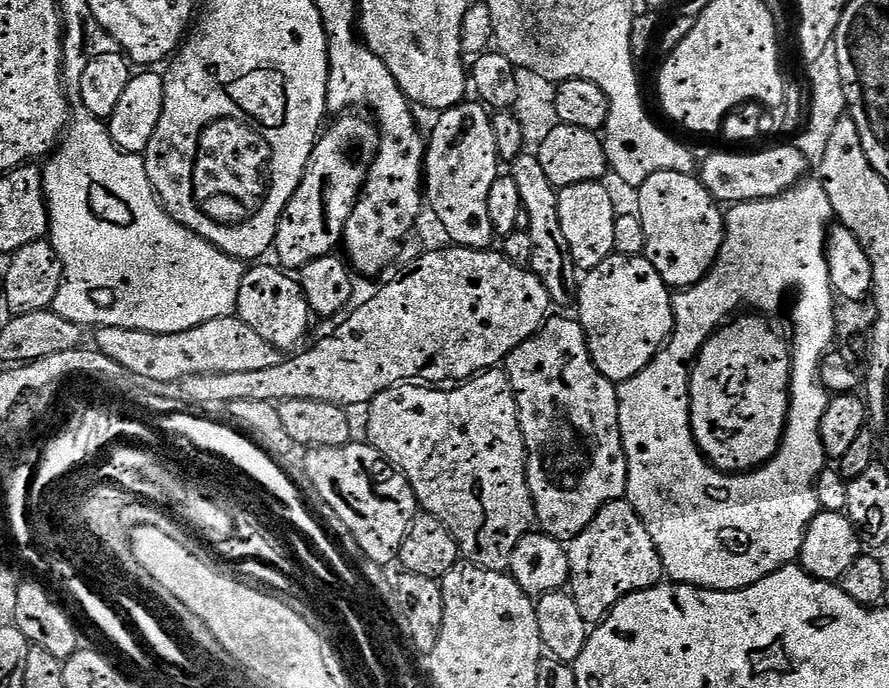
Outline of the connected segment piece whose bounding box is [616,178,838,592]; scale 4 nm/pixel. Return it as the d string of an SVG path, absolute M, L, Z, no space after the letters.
M805 179L788 192L770 197L769 200L731 205L726 212L724 244L716 263L703 280L673 295L672 312L676 315L676 326L668 337L668 343L639 374L617 387L618 418L628 459L626 499L646 526L662 558L669 581L695 588L709 588L715 592L733 592L754 586L754 582L774 574L780 568L795 565L800 559L806 530L812 525L816 513L821 511L816 480L826 467L820 423L830 399L828 389L823 383L812 388L814 372L798 374L800 370L794 368L791 405L788 409L790 422L784 428L780 447L771 460L755 470L729 474L713 467L696 444L691 424L690 369L699 358L704 344L720 329L720 315L736 305L738 298L750 298L750 303L767 307L775 304L778 290L787 284L796 284L800 288L800 308L790 320L793 329L802 334L804 326L818 322L818 326L826 330L828 320L838 320L838 297L832 289L827 250L833 220L830 198L826 196L819 179Z

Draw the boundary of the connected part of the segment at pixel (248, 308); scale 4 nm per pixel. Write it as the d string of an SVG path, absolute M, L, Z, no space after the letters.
M268 262L257 263L245 271L242 286L238 286L235 315L239 316L242 322L246 322L250 330L258 330L258 334L262 334L262 338L266 338L266 342L270 342L275 348L295 349L300 346L295 344L303 342L304 335L308 332L308 320L310 321L304 291L295 275L279 266L271 268L264 263Z

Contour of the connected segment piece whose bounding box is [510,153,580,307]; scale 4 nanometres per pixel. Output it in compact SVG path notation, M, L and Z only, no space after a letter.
M521 153L510 166L510 175L516 182L520 194L521 207L528 214L528 231L534 241L534 258L530 265L547 288L553 303L559 307L575 303L579 295L580 272L573 261L567 245L566 234L562 231L561 218L558 217L558 190L546 177L539 157Z

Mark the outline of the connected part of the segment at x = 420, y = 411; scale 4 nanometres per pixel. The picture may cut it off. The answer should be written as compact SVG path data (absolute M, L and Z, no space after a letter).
M504 370L481 372L479 376L449 388L452 388L449 392L443 392L445 389L440 386L421 386L419 383L409 382L386 389L382 394L375 396L371 404L367 405L369 436L367 439L372 447L380 451L391 464L395 464L403 472L414 490L417 505L427 515L438 518L452 531L452 537L456 539L460 547L461 557L467 563L477 564L480 568L488 568L491 572L507 573L512 551L518 546L518 542L523 536L533 531L534 525L537 523L536 508L532 504L532 495L528 485L528 451L524 445L524 435L520 429L520 411L516 405L516 395L508 380L507 371Z

